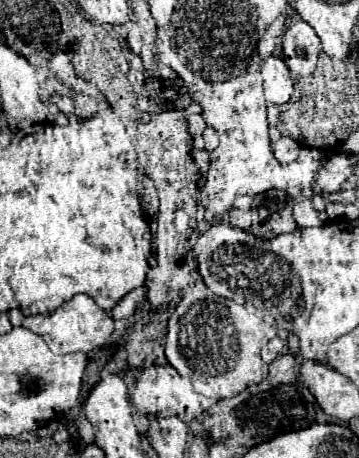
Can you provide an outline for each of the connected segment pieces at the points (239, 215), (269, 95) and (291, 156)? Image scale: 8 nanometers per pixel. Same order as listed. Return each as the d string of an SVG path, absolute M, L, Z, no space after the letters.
M231 209L231 217L229 217L229 223L233 227L239 227L239 229L247 229L249 223L251 223L251 217L249 217L249 211L243 211L243 209Z
M275 55L267 57L263 61L261 67L263 79L265 79L265 99L267 103L287 103L289 95L291 95L291 87L293 87L293 79L291 73L287 71L287 67L283 65L283 61Z
M281 137L279 141L273 143L273 155L281 165L287 165L287 163L295 161L297 159L297 151L299 151L299 145L289 137Z

